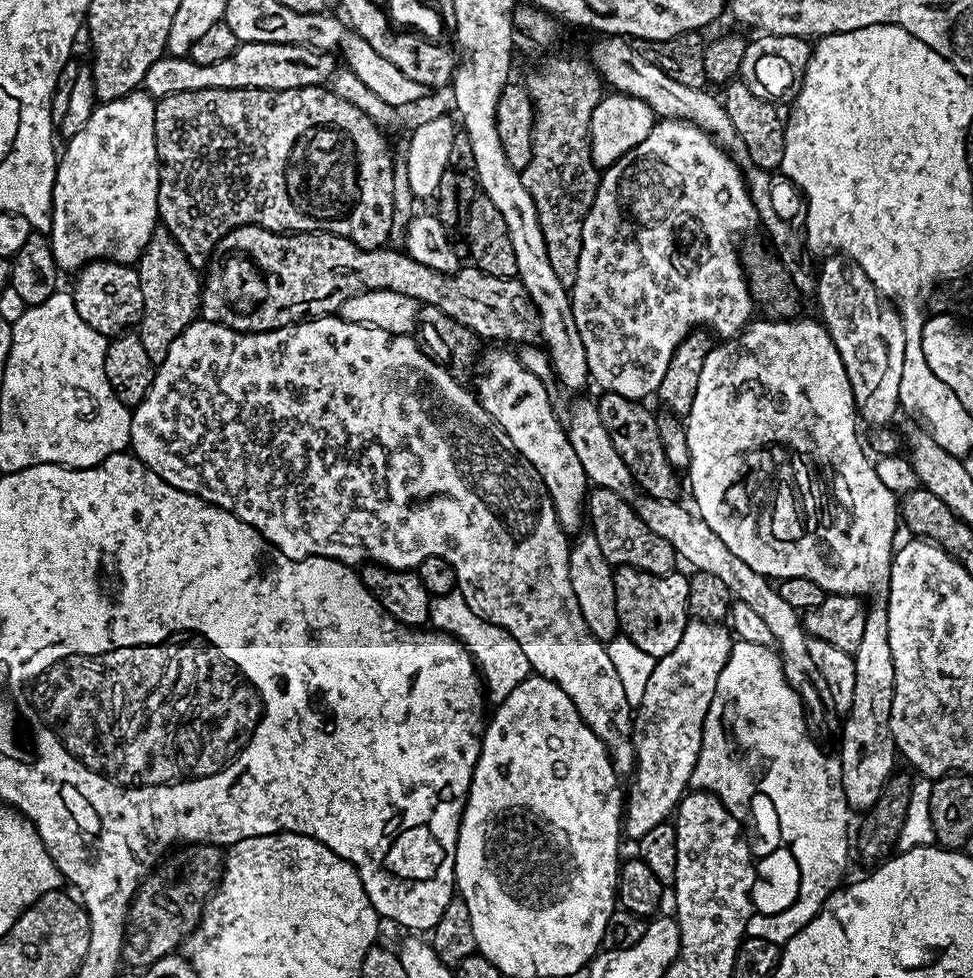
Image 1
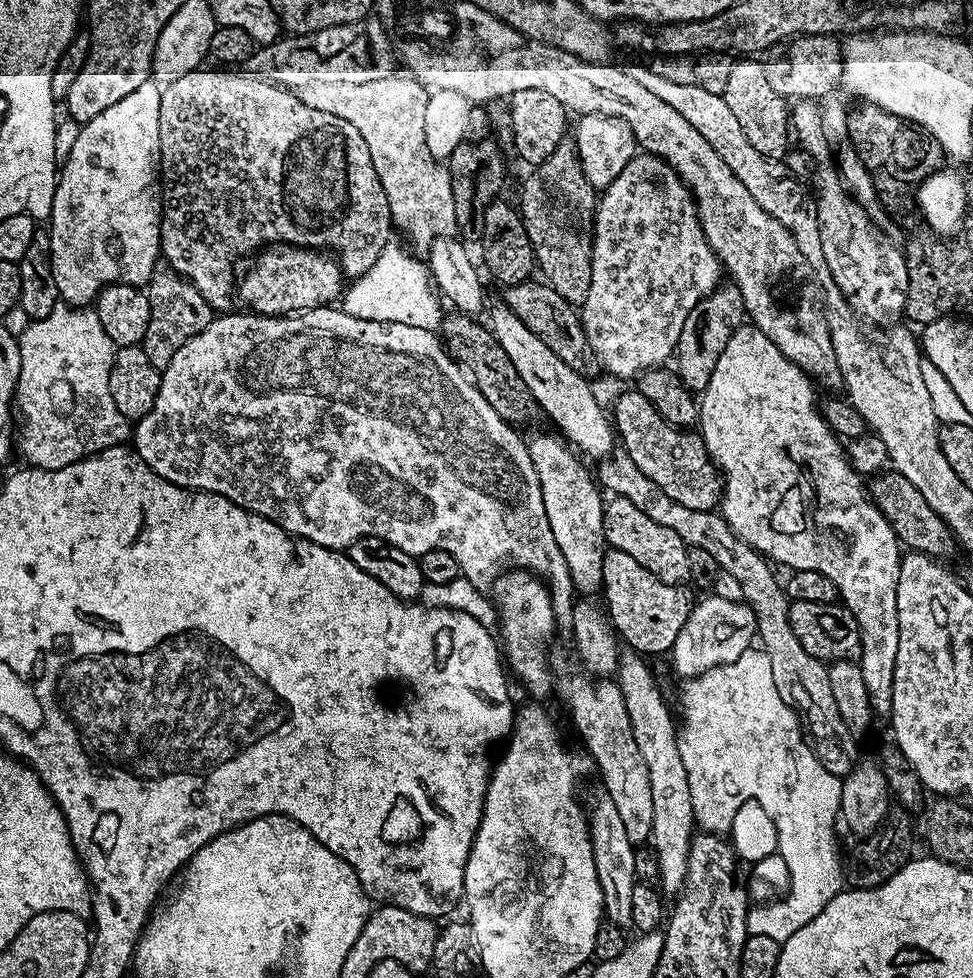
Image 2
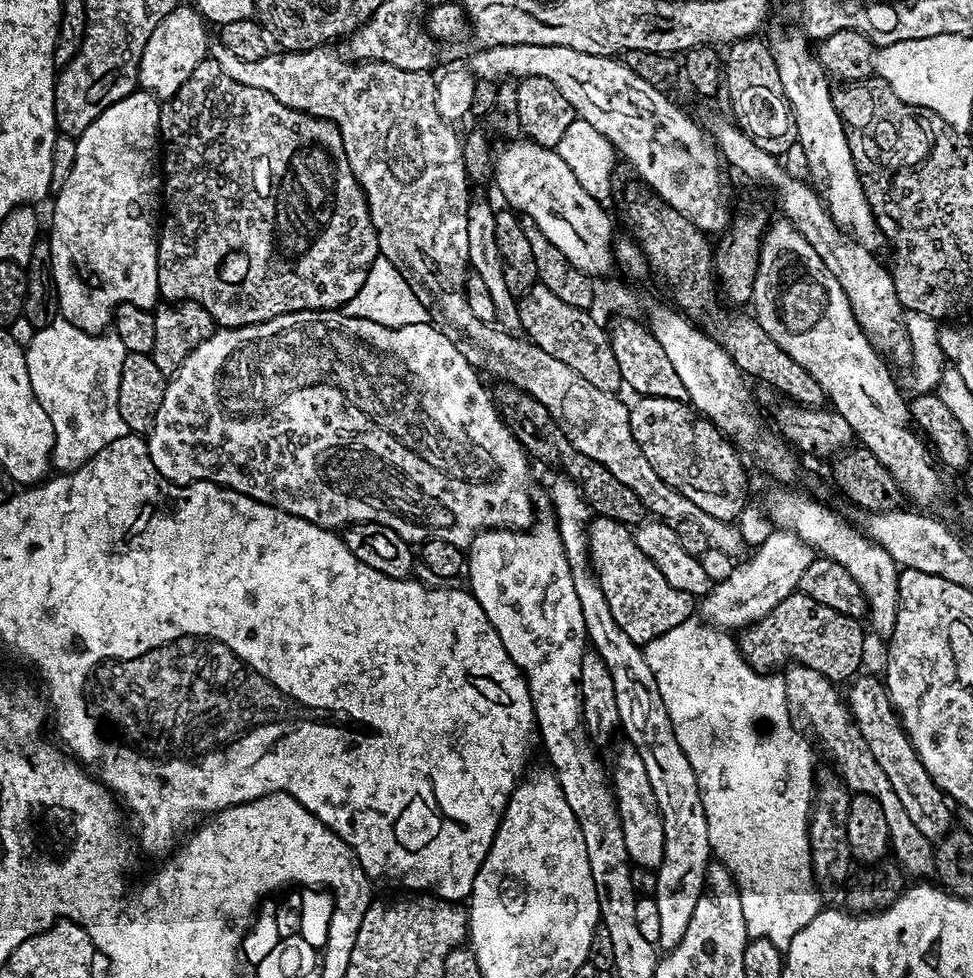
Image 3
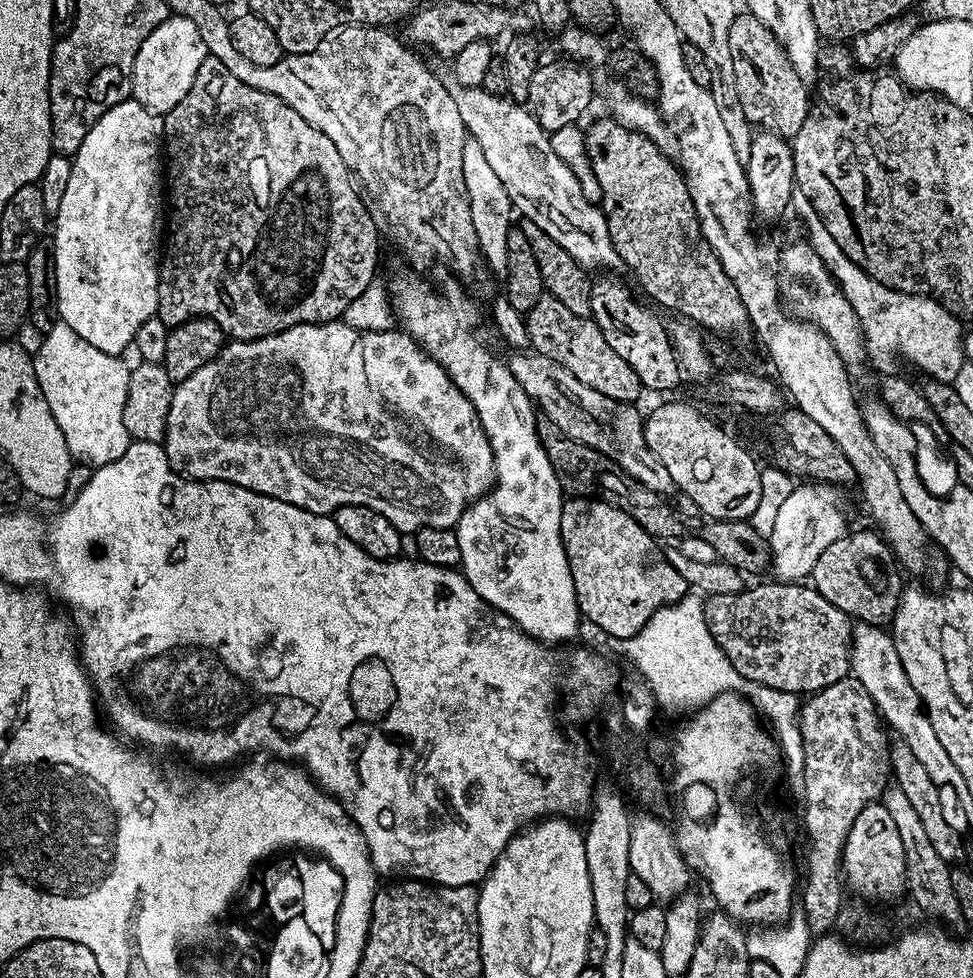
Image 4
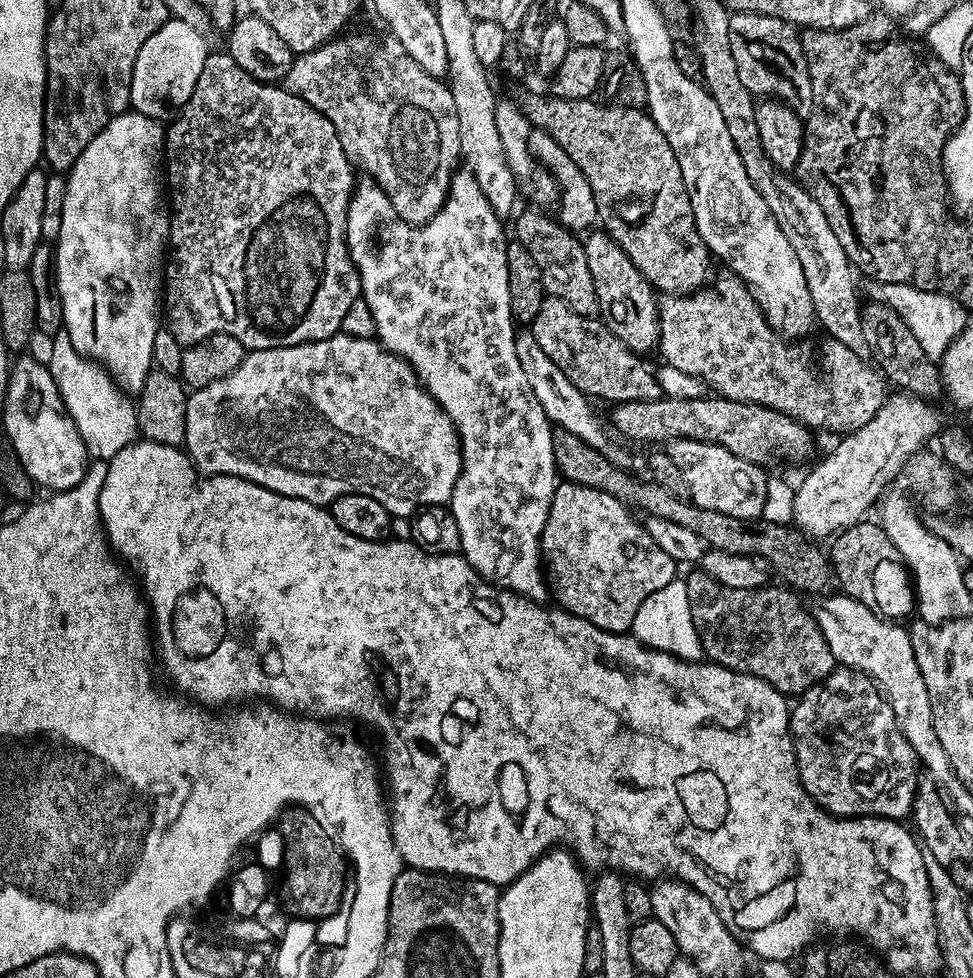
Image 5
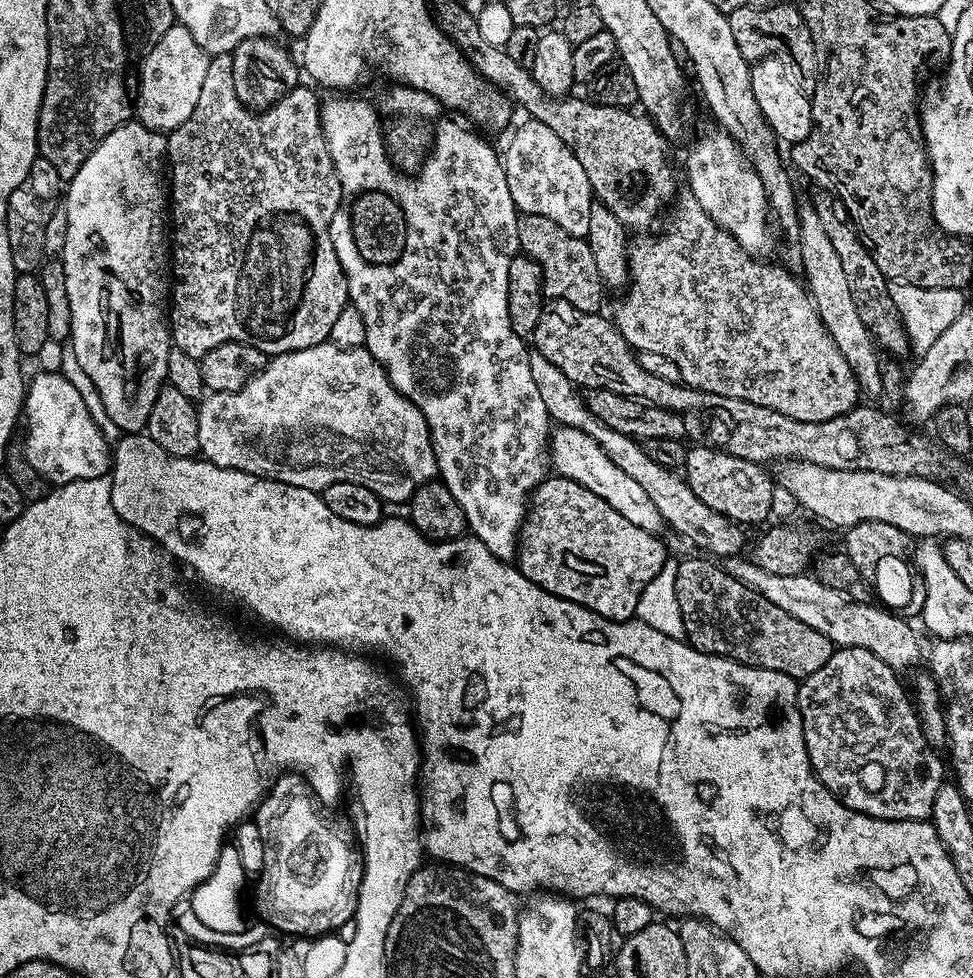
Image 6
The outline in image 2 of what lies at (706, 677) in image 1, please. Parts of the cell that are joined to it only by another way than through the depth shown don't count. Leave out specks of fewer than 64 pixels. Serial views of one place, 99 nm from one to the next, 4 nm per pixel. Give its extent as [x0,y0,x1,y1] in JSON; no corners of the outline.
[670,594,756,678]

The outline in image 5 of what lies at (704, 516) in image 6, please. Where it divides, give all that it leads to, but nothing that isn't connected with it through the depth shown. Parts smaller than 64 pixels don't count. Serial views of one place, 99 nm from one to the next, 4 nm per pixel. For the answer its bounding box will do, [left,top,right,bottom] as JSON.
[515,329,635,471]

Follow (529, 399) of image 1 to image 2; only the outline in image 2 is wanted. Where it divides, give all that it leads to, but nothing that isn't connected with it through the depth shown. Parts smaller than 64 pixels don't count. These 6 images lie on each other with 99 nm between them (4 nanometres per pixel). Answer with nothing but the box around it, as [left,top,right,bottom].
[526,434,606,597]

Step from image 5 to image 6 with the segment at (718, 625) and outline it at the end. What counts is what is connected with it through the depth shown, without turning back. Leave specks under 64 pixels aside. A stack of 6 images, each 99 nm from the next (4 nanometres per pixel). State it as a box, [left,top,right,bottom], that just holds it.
[676,559,834,678]

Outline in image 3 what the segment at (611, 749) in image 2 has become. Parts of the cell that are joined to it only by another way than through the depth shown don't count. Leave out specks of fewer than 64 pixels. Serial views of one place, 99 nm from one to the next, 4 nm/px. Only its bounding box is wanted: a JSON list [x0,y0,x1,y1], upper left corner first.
[610,743,666,868]

